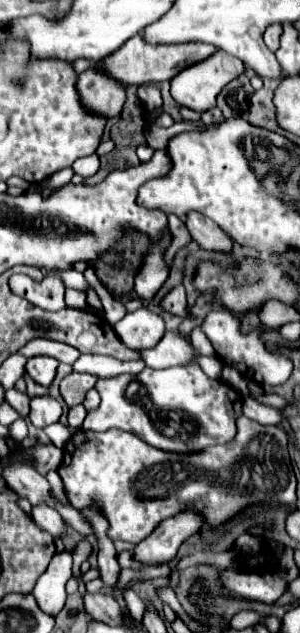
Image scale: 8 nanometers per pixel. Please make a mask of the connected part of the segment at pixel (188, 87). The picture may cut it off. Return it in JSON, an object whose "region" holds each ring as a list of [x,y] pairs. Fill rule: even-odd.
{"region":[[[215,51],[211,57],[183,69],[183,73],[177,73],[171,79],[171,95],[179,105],[195,109],[195,111],[201,113],[201,111],[207,111],[207,109],[216,106],[217,95],[221,93],[221,89],[229,81],[237,79],[241,73],[245,73],[245,65],[243,65],[241,59],[237,59],[233,55],[227,55],[223,51]]]}

